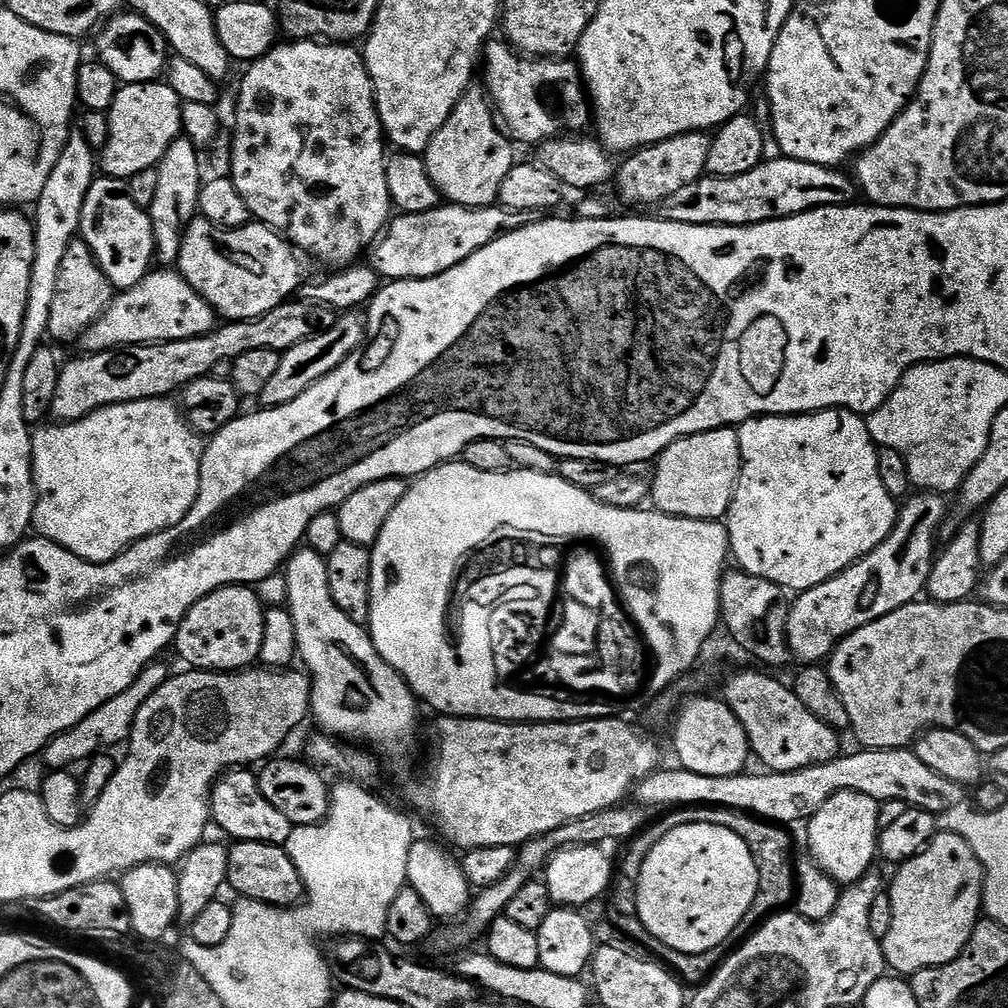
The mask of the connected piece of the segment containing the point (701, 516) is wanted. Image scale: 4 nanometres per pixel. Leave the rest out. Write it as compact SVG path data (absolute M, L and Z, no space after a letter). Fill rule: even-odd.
M735 427L715 428L699 432L696 436L681 436L664 449L655 461L656 473L650 476L650 500L659 511L668 516L681 516L687 520L719 521L727 517L728 508L736 494L736 479L740 477L740 434Z

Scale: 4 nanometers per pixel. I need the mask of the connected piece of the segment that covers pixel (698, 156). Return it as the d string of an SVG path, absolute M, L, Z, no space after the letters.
M687 132L674 138L666 138L647 148L633 151L624 165L614 172L614 185L624 204L653 204L659 206L670 194L690 186L690 182L700 179L706 172L706 154L710 152L711 139L702 132Z

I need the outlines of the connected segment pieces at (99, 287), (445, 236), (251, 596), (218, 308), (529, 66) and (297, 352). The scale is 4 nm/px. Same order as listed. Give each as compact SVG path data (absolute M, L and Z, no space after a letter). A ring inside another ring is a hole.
M79 238L74 239L58 269L47 335L51 339L75 341L84 329L89 328L104 313L113 295L113 286L102 274L90 246L86 246Z
M449 203L422 214L396 214L371 249L370 265L377 277L388 282L430 278L458 266L458 262L470 258L470 254L482 250L482 246L494 242L505 232L525 228L537 220L535 212L509 212L499 206L464 208Z
M231 584L214 590L202 598L186 614L186 618L176 631L174 649L185 660L187 667L201 672L239 672L247 670L260 659L262 650L262 630L264 629L265 605L260 605L260 596L255 587L246 584Z
M193 218L184 230L178 271L181 278L190 282L190 286L225 321L253 320L279 304L291 301L306 283L308 268L303 264L301 253L293 248L278 232L272 231L266 224L249 222L246 226L226 231L214 226L203 218Z
M500 38L489 39L482 53L483 87L502 121L502 128L513 141L539 145L552 140L565 130L576 130L590 120L590 104L586 99L586 89L582 83L580 69L568 58L529 58L516 51L511 44Z
M356 314L337 315L335 322L323 332L317 332L315 336L298 342L289 352L283 353L278 362L278 371L272 375L270 382L266 382L266 390L262 390L258 400L263 407L277 408L286 402L294 402L298 394L302 394L314 382L321 380L330 370L334 370L354 349L360 347L366 339L366 324L363 319L360 320Z

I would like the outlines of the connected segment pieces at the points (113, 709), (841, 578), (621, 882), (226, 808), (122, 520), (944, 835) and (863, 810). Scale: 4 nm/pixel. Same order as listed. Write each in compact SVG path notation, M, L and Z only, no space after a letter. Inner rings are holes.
M160 663L149 664L129 688L122 690L122 694L118 694L118 698L110 698L110 702L98 706L98 710L94 710L89 716L82 718L82 722L78 722L78 726L70 726L70 730L53 738L42 753L45 769L68 770L73 767L71 764L81 763L80 765L83 765L93 756L108 750L111 744L121 743L120 745L123 745L131 737L135 719L138 718L139 711L142 710L146 700L154 694L154 690L158 690L158 686L162 686L168 681L170 669Z
M923 490L915 494L909 495L899 505L896 525L893 526L891 534L873 552L866 554L855 564L839 572L834 578L799 593L793 599L796 601L788 608L788 627L786 629L788 651L793 661L801 660L799 663L804 666L819 665L821 661L832 655L832 649L840 641L854 634L854 630L862 630L862 626L898 610L903 604L917 603L925 595L932 562L938 555L936 535L939 534L940 527L944 524L945 497Z
M684 806L679 810L669 811L660 821L649 823L647 828L641 830L640 833L627 841L624 857L618 860L618 871L614 876L614 883L610 888L610 897L612 896L612 905L608 908L608 916L612 919L612 924L616 928L621 928L626 935L632 940L641 940L644 944L652 947L651 955L655 957L659 963L667 966L685 985L699 986L724 963L729 955L730 948L728 944L719 944L714 946L714 950L706 950L702 954L682 954L678 950L670 950L670 946L666 946L662 942L653 940L652 935L646 930L646 926L642 926L640 916L636 912L636 883L642 874L642 862L646 862L646 857L650 855L650 850L654 850L654 846L658 846L658 842L662 838L666 838L666 834L670 834L670 830L674 830L678 826L686 826L687 824L713 824L714 826L726 826L726 830L734 830L734 834L738 834L738 838L742 838L742 842L746 842L746 846L750 846L750 854L754 854L754 862L758 866L758 878L760 879L760 893L754 898L754 902L750 902L750 910L746 910L746 918L742 918L742 922L738 922L735 935L740 938L747 938L760 927L761 923L768 919L769 916L787 909L794 900L794 859L792 860L792 840L788 837L789 829L787 827L773 824L767 820L761 820L757 817L750 816L746 812L738 812L735 808L718 808L715 806Z
M228 770L217 780L212 790L211 823L216 824L233 841L249 840L267 844L287 845L294 825L288 821L286 814L279 812L266 798L260 789L257 773L252 770Z
M161 398L158 400L139 400L138 402L122 402L111 404L105 408L99 408L91 412L89 416L83 416L69 424L59 422L49 423L47 426L40 426L32 433L33 440L33 482L36 489L36 509L34 510L32 528L37 537L52 540L58 546L70 550L78 558L82 558L91 564L105 564L113 560L115 556L121 556L131 544L145 540L168 528L178 526L186 514L194 506L200 489L200 463L204 453L205 441L201 439L196 431L188 424L185 413L175 399Z
M937 831L931 842L914 858L895 869L896 877L892 880L890 895L894 918L890 921L890 931L882 938L884 963L893 973L904 978L911 978L918 970L942 966L966 946L977 920L982 916L984 902L984 871L970 846L958 834Z
M839 792L831 796L807 821L808 848L810 859L820 867L831 880L841 886L857 884L863 876L869 875L872 859L878 856L880 804L874 798L857 792Z

